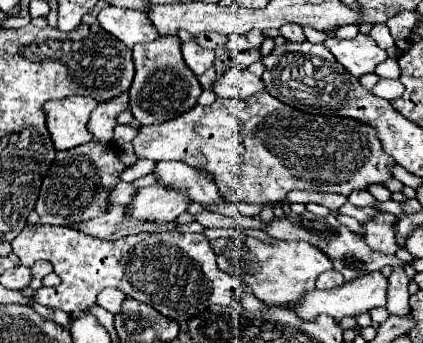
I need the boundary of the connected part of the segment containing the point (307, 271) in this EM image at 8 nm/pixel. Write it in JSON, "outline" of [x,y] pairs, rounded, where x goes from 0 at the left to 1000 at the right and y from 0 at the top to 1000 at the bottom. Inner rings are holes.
{"outline":[[[518,691],[499,697],[494,708],[513,743],[513,778],[574,819],[598,848],[598,860],[636,895],[674,895],[683,883],[697,883],[712,854],[745,843],[745,813],[754,796],[787,778],[778,749],[726,703],[626,708],[598,691],[584,691],[579,703]]]}

